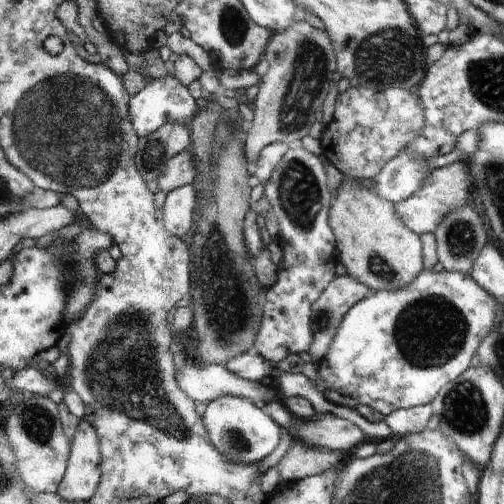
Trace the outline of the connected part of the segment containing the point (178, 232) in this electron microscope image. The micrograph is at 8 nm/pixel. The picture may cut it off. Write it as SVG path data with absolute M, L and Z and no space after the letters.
M196 183L185 184L168 193L162 212L169 233L183 238L191 230L199 197L200 192Z

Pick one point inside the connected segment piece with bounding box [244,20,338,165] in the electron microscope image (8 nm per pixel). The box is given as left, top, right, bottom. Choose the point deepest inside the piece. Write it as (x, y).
(302, 62)

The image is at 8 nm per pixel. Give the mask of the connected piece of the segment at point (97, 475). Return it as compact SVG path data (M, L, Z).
M79 419L72 443L69 468L56 493L69 503L88 502L101 479L101 452L96 429L86 419Z

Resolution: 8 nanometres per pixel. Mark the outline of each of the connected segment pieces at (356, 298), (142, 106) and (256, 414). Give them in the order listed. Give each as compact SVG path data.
M350 275L335 276L311 304L313 345L308 353L322 360L345 314L368 294L371 294L369 288Z
M174 75L148 78L144 88L131 100L130 120L138 138L149 135L166 123L178 123L188 128L199 111L197 106L196 99Z
M222 396L206 407L202 419L217 451L237 463L262 461L280 444L280 427L266 413L243 398Z

